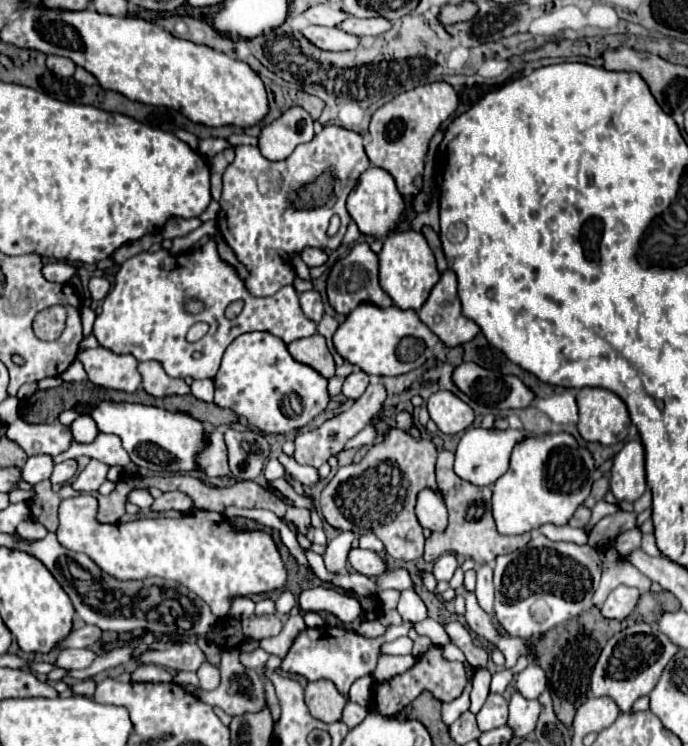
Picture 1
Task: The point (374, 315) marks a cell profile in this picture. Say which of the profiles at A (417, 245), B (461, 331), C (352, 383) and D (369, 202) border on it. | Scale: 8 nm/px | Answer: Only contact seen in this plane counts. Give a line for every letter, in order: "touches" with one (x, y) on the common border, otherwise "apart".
A: touches (405, 309)
B: touches (428, 327)
C: touches (363, 371)
D: apart

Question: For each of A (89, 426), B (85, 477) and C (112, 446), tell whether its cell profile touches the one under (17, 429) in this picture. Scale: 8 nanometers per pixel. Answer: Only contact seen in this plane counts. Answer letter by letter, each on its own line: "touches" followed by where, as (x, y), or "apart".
A: touches (71, 433)
B: apart
C: touches (64, 451)

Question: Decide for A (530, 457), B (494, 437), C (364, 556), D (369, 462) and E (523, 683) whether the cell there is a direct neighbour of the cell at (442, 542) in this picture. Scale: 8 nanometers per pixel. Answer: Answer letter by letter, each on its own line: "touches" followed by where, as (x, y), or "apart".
A: touches (495, 523)
B: touches (465, 479)
C: apart
D: touches (435, 473)
E: apart

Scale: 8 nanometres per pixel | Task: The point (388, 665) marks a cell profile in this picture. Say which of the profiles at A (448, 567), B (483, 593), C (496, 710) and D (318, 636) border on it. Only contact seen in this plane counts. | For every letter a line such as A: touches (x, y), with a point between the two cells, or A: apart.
A: apart
B: apart
C: apart
D: touches (376, 664)

